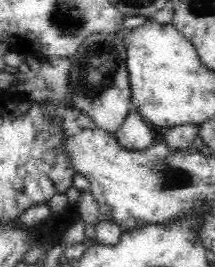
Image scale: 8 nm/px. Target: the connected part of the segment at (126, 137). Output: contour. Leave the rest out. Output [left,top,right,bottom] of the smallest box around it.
[115,111,153,150]

